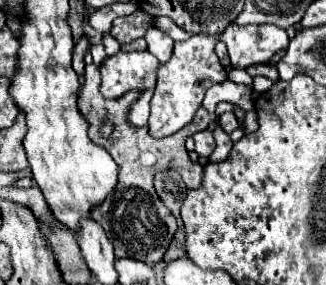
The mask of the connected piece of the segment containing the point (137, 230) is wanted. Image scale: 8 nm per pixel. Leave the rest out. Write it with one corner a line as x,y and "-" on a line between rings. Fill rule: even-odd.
94,63
86,65
85,82
81,87
81,95
79,95
79,109
89,123
91,141
99,147
105,147
109,151
109,155
115,159
115,163
119,165
119,183
107,195
103,205
93,209
91,217
111,237
117,257
131,257
131,259
139,259
147,265
155,265
163,259
169,243
173,241
173,235
177,231
177,221
171,215
171,211
163,209
163,203
159,203
159,197
155,195
155,187
153,187
153,177
155,177
157,171
173,167
180,173
188,189
194,186
198,187
203,180
203,171
201,171
199,163
193,163
189,159
187,149
185,149
185,139
189,135
195,135
197,131
207,129
207,125
211,121
217,121
217,115
209,113
201,105
189,125
185,125
183,129
179,129
171,137
155,139
155,137
149,135
149,127
133,127
133,125
127,123
131,105
139,99
139,91
125,93
123,99
119,99
119,101
105,101
103,95
99,93
100,83
99,66
-
105,115
115,123
113,135
109,139
101,137
101,133
99,133
99,125
101,125
101,119

